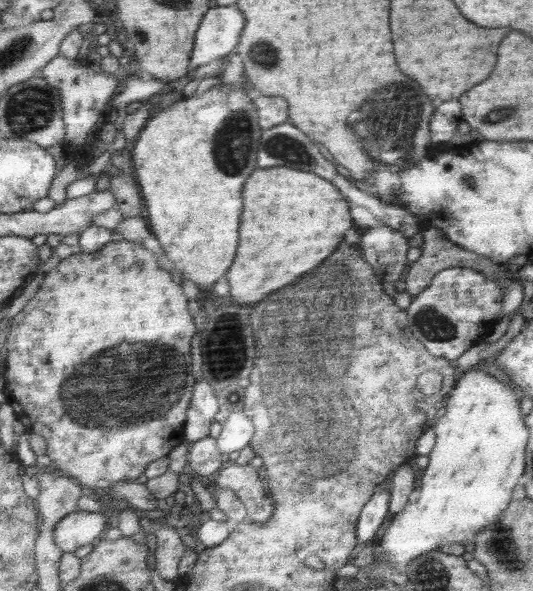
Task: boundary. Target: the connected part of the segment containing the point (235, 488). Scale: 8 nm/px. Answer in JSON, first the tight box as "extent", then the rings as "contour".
{"extent":[215,461,273,524],"contour":[[[235,461],[225,464],[215,475],[216,487],[227,487],[244,503],[246,521],[265,524],[273,513],[273,499],[267,497],[263,480],[257,475],[258,467],[239,465]]]}

